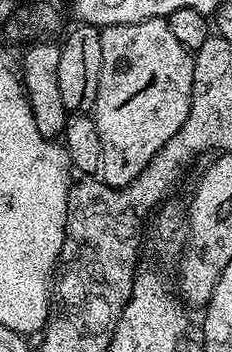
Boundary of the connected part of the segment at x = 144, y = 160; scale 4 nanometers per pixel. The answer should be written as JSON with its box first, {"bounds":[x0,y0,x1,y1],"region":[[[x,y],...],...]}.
{"bounds":[91,18,194,186],"region":[[[148,18],[122,26],[106,26],[101,30],[103,64],[99,72],[99,88],[91,117],[99,128],[99,144],[103,144],[99,177],[108,186],[126,186],[143,172],[143,168],[157,155],[159,148],[183,128],[193,95],[194,55],[175,38],[164,18]]]}

